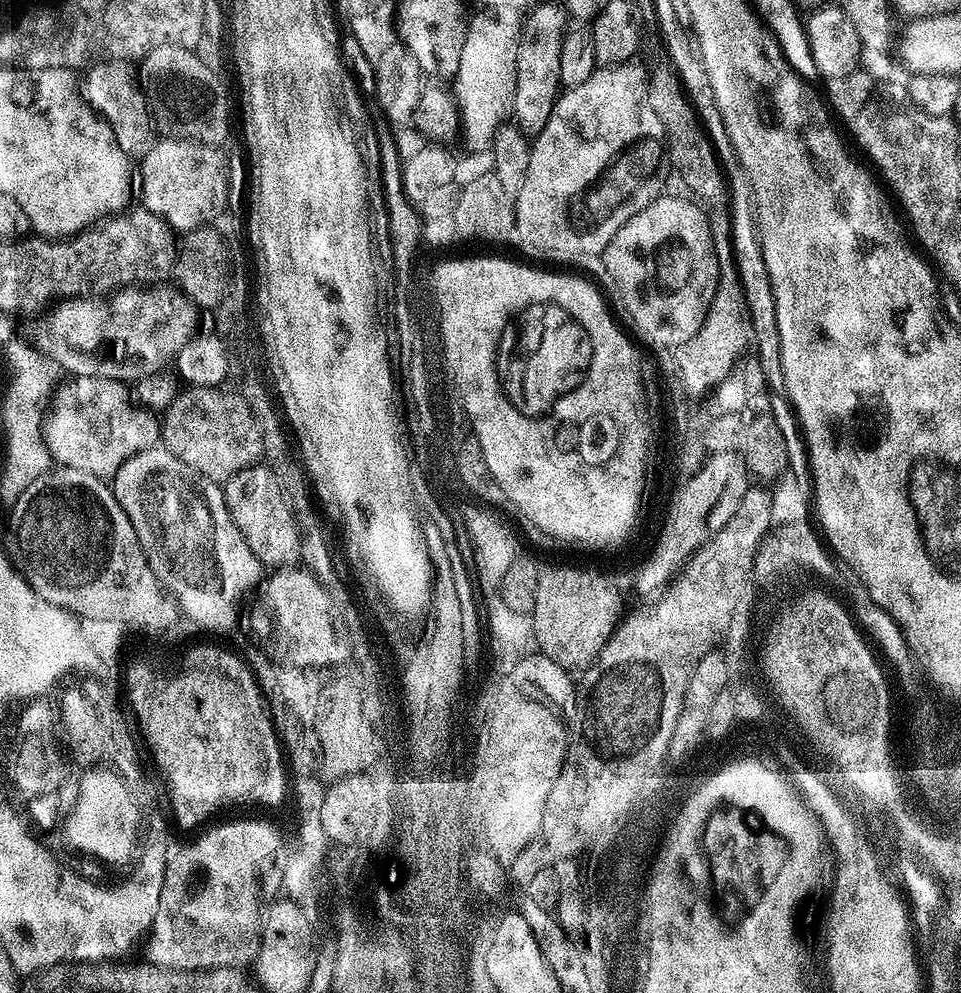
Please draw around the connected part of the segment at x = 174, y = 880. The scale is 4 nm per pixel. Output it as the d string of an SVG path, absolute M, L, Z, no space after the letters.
M243 824L233 829L221 829L212 826L209 832L204 832L193 844L188 844L184 849L173 851L168 857L166 866L166 878L161 892L161 907L159 914L155 916L152 931L148 938L150 942L149 961L160 968L172 968L185 972L197 972L198 969L218 968L243 968L247 969L254 963L261 950L261 934L264 930L264 920L268 909L282 892L283 876L282 865L274 864L274 850L270 846L268 850L268 828L264 825Z

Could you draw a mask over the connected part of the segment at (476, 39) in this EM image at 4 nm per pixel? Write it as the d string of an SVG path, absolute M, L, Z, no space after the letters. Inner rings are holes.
M492 4L469 19L462 46L462 62L454 77L454 98L460 109L462 136L472 148L487 149L500 125L505 123L516 89L516 55L522 12L512 4Z

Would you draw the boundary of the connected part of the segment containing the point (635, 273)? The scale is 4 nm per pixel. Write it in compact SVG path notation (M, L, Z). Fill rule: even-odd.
M671 194L659 196L653 204L646 206L646 210L634 214L634 218L630 218L630 222L626 222L626 226L622 226L622 230L618 230L618 234L612 239L608 249L602 253L604 268L608 271L605 272L607 279L619 282L620 289L622 289L626 294L626 299L628 299L630 311L636 316L638 322L642 322L642 328L638 335L639 339L642 340L646 336L654 337L656 348L673 348L673 350L679 350L684 347L686 342L690 342L690 338L694 338L694 334L698 334L702 322L706 322L706 314L710 310L710 304L714 302L714 294L720 285L718 258L716 257L714 242L712 241L714 229L708 225L708 220L710 221L709 213L699 203L693 202L691 199L688 200L683 200L680 196L671 196Z

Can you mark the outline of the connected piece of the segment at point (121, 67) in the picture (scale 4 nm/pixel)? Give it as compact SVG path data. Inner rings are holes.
M107 60L91 65L82 76L82 95L90 107L112 127L118 146L122 146L129 158L143 158L156 145L158 133L152 126L148 102L140 91L133 65L129 61Z

